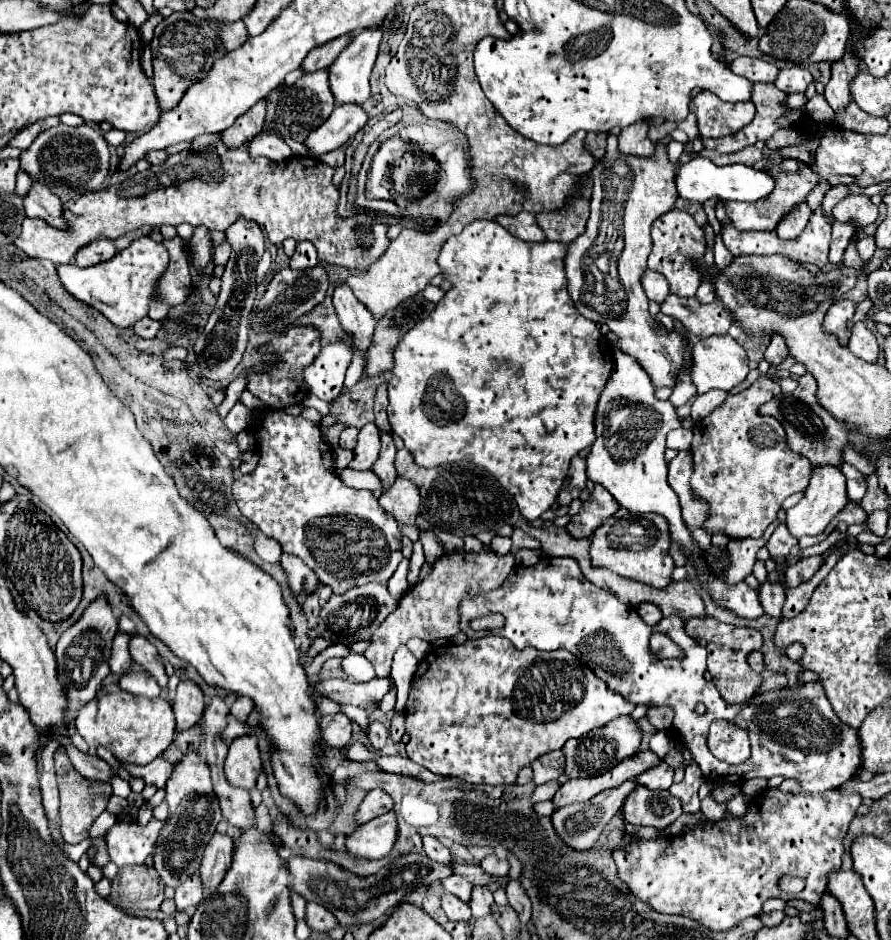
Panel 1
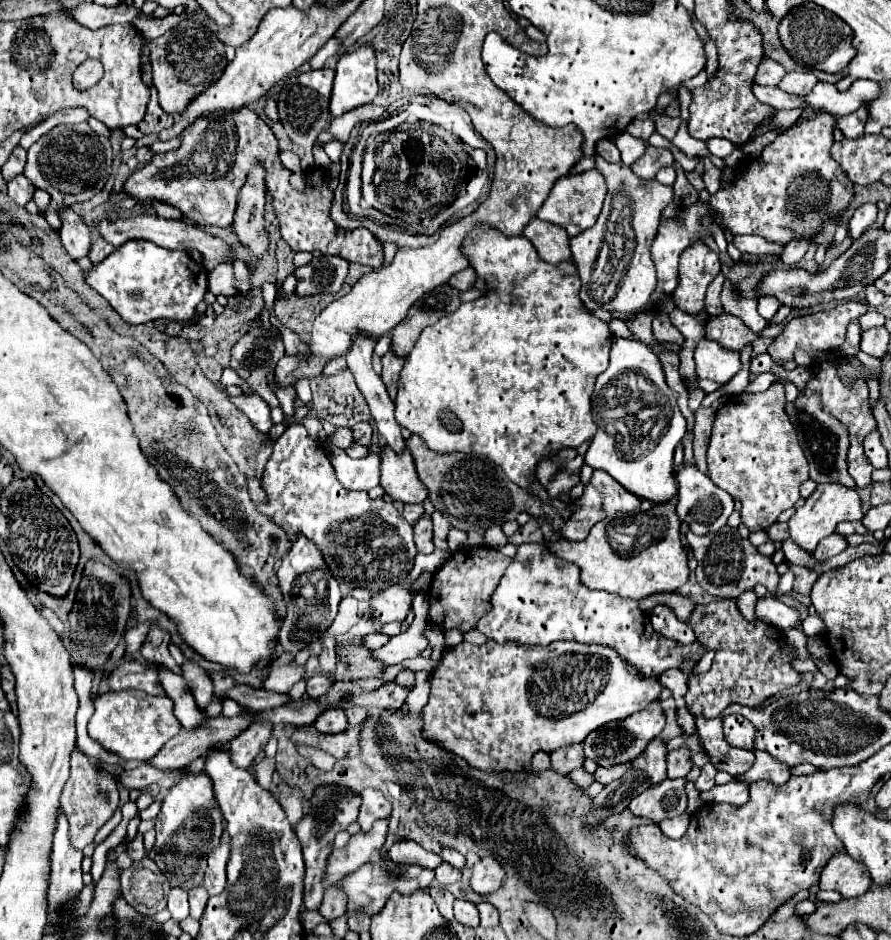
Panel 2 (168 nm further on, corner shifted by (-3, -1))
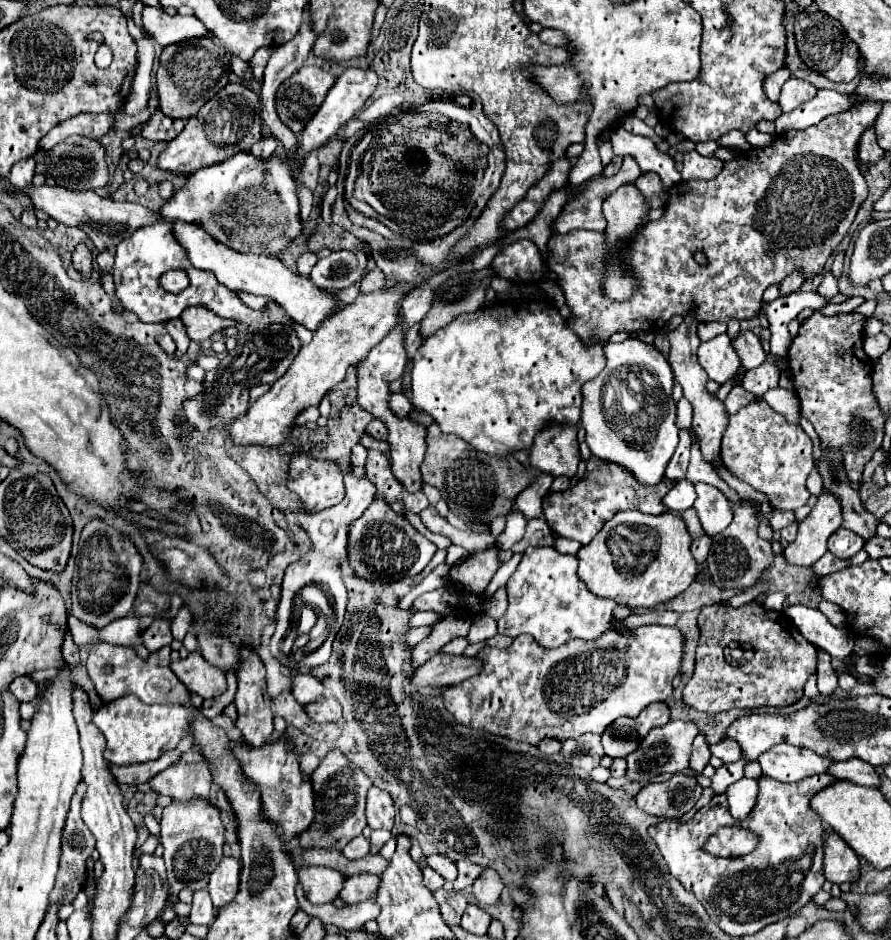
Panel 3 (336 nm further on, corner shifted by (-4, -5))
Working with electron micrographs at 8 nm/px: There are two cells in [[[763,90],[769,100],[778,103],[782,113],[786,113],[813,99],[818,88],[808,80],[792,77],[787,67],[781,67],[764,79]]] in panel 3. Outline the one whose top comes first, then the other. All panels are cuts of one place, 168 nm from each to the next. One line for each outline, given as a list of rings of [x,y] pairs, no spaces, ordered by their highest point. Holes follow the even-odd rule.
[[[781,67],[779,70],[770,74],[768,78],[763,81],[763,90],[765,95],[768,96],[769,100],[778,103],[779,95],[782,87],[785,85],[785,81],[792,77],[787,67]]]
[[[789,77],[781,89],[778,104],[782,108],[782,113],[791,112],[795,107],[800,106],[817,95],[818,88],[800,78]]]

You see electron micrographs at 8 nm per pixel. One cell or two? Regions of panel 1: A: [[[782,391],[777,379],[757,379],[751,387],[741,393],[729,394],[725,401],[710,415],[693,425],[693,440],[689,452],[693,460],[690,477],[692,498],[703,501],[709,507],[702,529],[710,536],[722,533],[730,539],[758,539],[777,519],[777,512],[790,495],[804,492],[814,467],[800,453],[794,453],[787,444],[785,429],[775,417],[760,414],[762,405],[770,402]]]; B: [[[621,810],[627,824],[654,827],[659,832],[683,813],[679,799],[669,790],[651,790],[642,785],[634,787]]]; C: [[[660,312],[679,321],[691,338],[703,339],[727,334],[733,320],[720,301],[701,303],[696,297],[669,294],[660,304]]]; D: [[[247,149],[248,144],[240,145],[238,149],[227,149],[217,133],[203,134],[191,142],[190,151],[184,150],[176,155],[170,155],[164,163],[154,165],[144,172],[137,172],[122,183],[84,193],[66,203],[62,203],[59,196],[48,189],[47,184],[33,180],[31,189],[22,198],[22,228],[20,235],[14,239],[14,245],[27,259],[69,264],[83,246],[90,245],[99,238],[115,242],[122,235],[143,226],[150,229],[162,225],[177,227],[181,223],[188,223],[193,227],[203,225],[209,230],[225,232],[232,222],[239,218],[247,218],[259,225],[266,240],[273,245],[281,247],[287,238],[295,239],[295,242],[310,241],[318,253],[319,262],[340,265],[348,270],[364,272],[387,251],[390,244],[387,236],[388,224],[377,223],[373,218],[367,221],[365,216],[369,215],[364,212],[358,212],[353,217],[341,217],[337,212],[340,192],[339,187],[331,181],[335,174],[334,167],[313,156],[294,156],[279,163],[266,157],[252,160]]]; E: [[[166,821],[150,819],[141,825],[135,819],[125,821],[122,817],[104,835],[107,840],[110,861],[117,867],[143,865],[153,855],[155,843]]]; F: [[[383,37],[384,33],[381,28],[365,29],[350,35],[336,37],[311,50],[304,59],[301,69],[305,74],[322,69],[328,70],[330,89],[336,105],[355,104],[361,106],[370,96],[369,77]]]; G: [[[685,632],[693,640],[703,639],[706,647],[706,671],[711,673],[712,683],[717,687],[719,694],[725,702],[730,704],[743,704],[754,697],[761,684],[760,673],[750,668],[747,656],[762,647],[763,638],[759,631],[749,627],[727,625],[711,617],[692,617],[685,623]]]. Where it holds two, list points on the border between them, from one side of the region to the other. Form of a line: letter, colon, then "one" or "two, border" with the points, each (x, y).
A: one
B: one
C: one
D: two, border (63, 203), (61, 217), (65, 224), (62, 227), (51, 225), (40, 217), (23, 217)
E: one
F: two, border (352, 34), (349, 42), (332, 62), (329, 69)
G: one

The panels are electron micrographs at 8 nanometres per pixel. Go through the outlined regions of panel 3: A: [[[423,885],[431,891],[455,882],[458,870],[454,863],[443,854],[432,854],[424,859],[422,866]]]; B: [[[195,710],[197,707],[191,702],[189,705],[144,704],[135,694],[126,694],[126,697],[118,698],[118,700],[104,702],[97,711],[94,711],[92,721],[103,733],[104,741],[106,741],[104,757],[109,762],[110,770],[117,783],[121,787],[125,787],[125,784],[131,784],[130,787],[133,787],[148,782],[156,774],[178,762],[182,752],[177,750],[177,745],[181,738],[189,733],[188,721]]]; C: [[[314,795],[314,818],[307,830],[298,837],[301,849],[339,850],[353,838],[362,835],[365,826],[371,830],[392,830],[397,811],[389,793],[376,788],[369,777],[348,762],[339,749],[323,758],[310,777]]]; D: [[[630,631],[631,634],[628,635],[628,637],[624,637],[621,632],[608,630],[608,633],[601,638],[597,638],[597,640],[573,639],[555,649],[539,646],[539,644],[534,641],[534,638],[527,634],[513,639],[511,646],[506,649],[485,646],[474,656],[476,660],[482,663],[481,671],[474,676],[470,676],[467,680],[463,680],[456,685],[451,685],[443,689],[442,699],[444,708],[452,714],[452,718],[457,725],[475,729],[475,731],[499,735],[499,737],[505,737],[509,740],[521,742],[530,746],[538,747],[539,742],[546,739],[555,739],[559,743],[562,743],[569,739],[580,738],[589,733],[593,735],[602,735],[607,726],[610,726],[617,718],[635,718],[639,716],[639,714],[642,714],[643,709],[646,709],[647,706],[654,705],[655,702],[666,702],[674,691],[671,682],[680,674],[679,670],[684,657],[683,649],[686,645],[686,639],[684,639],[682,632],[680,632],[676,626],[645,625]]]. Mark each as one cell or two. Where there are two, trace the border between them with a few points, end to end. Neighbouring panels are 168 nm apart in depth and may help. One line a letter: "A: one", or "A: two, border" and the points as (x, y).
A: two, border (424, 864), (429, 865), (447, 884)
B: two, border (176, 747), (166, 749), (157, 757), (148, 761), (110, 765)
C: two, border (371, 784), (365, 796), (364, 816), (367, 825)
D: one

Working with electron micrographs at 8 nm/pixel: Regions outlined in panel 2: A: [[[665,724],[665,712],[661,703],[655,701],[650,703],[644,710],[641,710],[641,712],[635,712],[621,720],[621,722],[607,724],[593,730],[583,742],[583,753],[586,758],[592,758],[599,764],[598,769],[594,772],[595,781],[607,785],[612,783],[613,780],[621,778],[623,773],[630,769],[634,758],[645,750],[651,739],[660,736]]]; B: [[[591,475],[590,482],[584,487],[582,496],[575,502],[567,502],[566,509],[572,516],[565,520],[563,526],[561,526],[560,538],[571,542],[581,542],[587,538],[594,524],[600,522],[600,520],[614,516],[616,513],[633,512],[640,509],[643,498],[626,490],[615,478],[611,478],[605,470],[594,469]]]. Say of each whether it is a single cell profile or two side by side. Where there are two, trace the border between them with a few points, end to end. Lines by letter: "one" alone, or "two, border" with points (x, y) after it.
A: two, border (630, 763), (621, 762), (607, 766), (599, 765)
B: one

